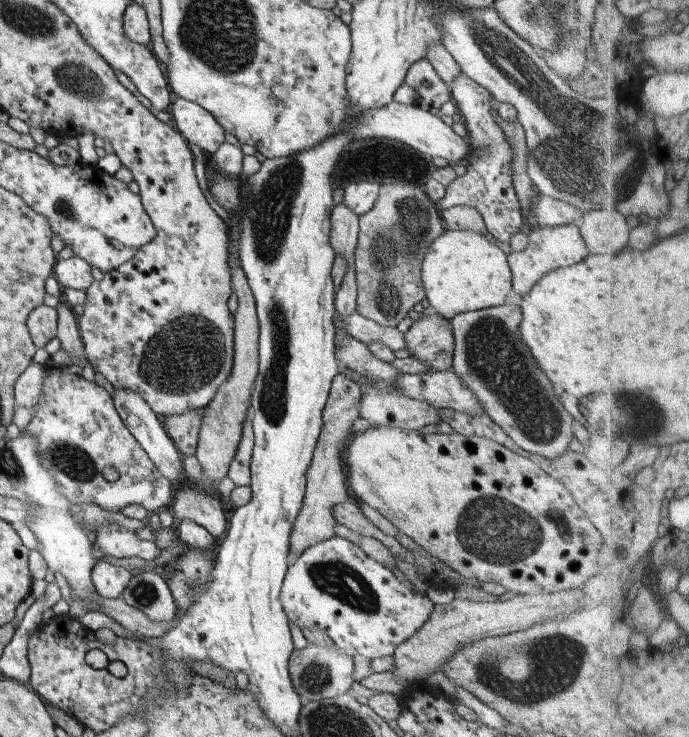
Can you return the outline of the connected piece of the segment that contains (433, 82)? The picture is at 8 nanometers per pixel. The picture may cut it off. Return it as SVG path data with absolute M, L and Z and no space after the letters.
M422 58L410 66L404 84L412 86L412 90L418 92L420 100L417 106L434 116L440 117L440 107L451 100L450 89L427 58Z

